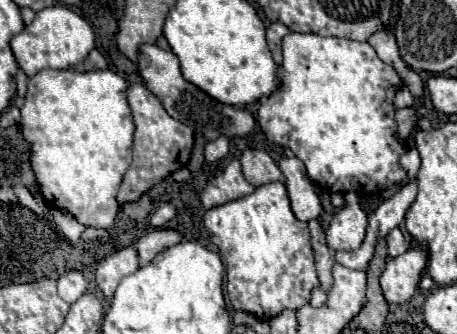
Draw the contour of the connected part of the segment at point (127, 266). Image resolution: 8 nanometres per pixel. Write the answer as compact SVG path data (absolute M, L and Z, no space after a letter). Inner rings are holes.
M126 246L122 250L114 252L112 256L104 258L98 264L98 268L96 268L96 284L104 292L104 296L110 300L112 294L114 294L114 290L116 290L116 286L118 286L118 282L124 276L136 272L138 268L140 268L140 264L138 264L138 252L136 252L136 248Z

